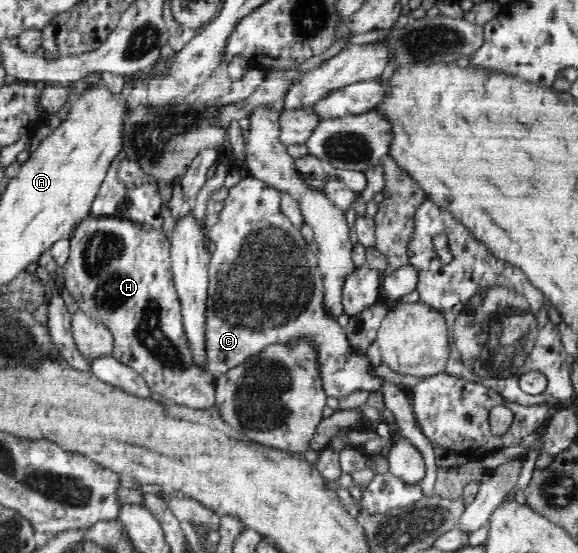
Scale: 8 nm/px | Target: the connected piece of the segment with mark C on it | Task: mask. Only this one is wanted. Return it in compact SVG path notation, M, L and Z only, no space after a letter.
M254 177L244 178L241 182L238 182L236 186L230 188L226 200L224 200L224 206L222 210L218 212L218 222L214 226L205 227L206 239L214 243L216 250L212 252L209 265L208 265L208 297L207 297L207 310L206 310L206 348L208 351L208 364L206 364L206 371L212 374L215 378L224 374L227 370L234 368L237 364L244 362L246 358L260 352L266 345L286 342L290 339L296 339L298 337L308 337L310 341L318 344L318 363L320 363L320 370L322 371L322 381L324 381L324 390L326 395L336 397L346 397L354 391L366 390L368 392L375 392L380 390L382 386L383 378L372 374L374 372L374 366L370 363L366 354L358 354L351 349L348 344L345 329L339 325L337 320L328 318L322 307L322 275L319 270L318 257L310 251L310 242L304 240L300 228L292 225L292 222L282 214L282 208L280 208L282 192L267 186L262 180Z

